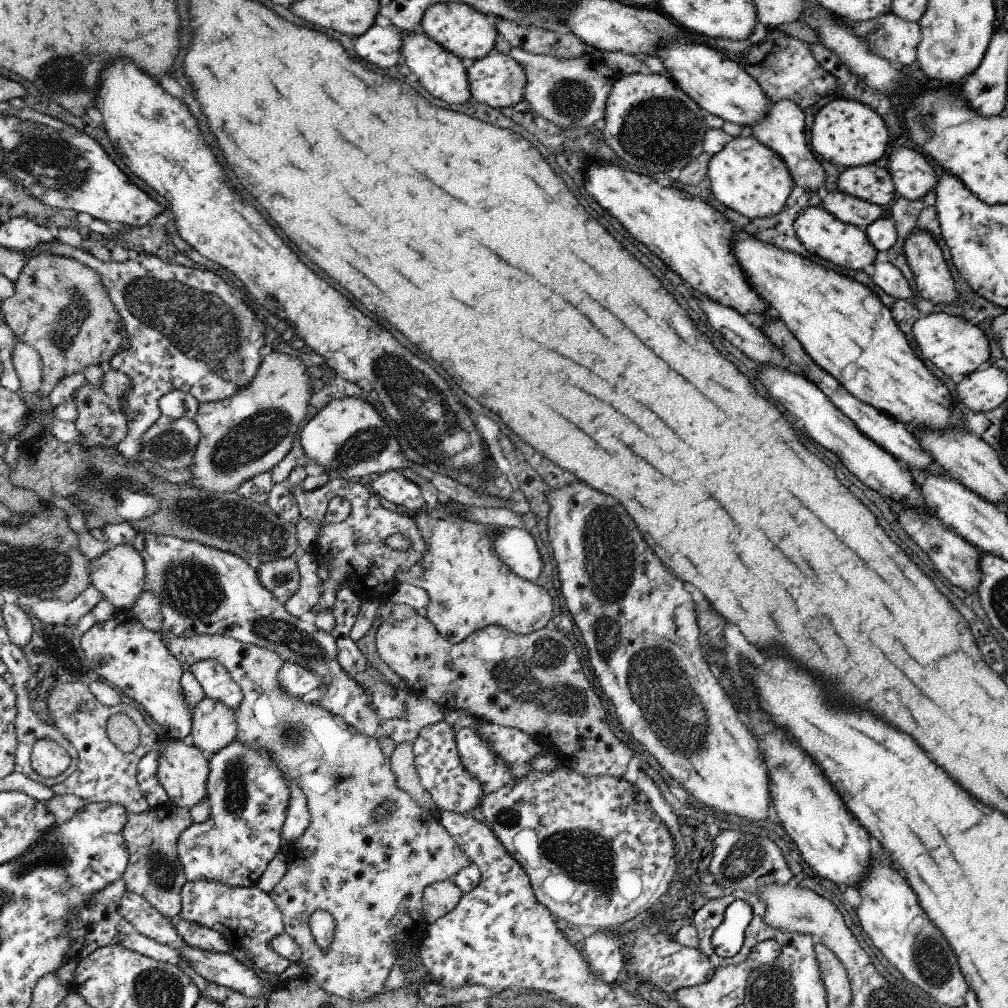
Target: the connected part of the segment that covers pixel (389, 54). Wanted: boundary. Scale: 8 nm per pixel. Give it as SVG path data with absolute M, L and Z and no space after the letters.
M374 24L355 39L354 52L358 54L358 58L386 70L402 63L402 38L403 32L396 26L390 24L381 27Z

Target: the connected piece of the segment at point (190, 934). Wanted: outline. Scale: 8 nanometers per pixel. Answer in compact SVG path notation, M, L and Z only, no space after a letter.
M180 918L176 924L176 930L179 930L182 942L192 948L220 953L231 951L231 946L225 937L212 928Z

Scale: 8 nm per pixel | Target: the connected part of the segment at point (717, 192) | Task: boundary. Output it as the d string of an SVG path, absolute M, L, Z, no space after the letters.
M753 135L733 137L722 152L717 152L710 159L707 176L716 200L749 219L780 214L795 185L781 156L758 142Z

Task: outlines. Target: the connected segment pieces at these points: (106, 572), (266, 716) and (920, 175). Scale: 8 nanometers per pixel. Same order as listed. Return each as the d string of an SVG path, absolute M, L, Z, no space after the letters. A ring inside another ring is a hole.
M110 545L104 554L91 561L91 586L95 586L103 594L104 599L114 604L117 610L132 610L147 584L147 567L144 564L143 555L132 545Z
M196 634L196 636L190 636L190 638L164 640L181 663L186 662L186 664L192 665L204 660L216 660L218 664L222 664L222 666L228 670L230 676L240 685L244 695L244 705L240 706L235 711L236 726L238 728L236 739L238 742L247 743L248 746L254 746L256 750L270 750L272 752L272 758L276 760L276 763L278 763L279 767L285 772L289 784L293 787L293 782L296 782L296 786L300 787L300 790L306 795L308 808L310 810L310 826L306 828L304 834L300 835L300 838L293 840L287 847L286 853L289 855L288 870L286 870L286 874L282 876L282 880L278 882L274 890L269 892L271 897L275 899L276 904L279 905L279 909L283 911L285 932L294 938L298 946L300 946L300 950L302 951L301 962L306 964L305 975L311 979L315 979L316 982L323 987L324 991L344 999L351 999L352 1002L366 1001L368 998L374 998L374 996L384 993L384 990L386 990L386 980L388 980L393 966L398 963L398 947L402 943L407 943L412 940L419 942L429 925L426 922L424 910L422 910L422 908L424 908L424 906L422 906L424 889L434 882L450 881L460 870L464 870L466 866L472 864L470 858L464 854L464 850L456 844L455 839L450 836L450 833L436 821L433 814L420 808L420 805L415 800L412 800L412 795L404 792L404 790L397 785L396 775L392 772L391 759L384 756L375 738L360 734L360 731L354 730L352 726L348 726L348 723L344 722L343 718L332 714L331 711L326 710L323 706L304 702L302 698L294 698L294 696L286 694L286 690L284 690L284 687L280 686L279 683L279 672L286 664L286 661L280 658L280 655L276 654L276 651L261 647L260 645L243 643L227 635L222 636L217 634ZM384 802L392 802L392 804L394 804L394 812L388 812L388 814L384 814L382 818L376 818L376 816L378 816L376 810L378 810ZM316 910L329 912L336 923L333 941L326 952L320 950L320 946L316 943L310 931L310 927L308 926L310 916L312 916Z
M902 145L888 156L887 171L892 177L896 195L910 202L923 199L932 192L940 177L936 166L920 151Z

